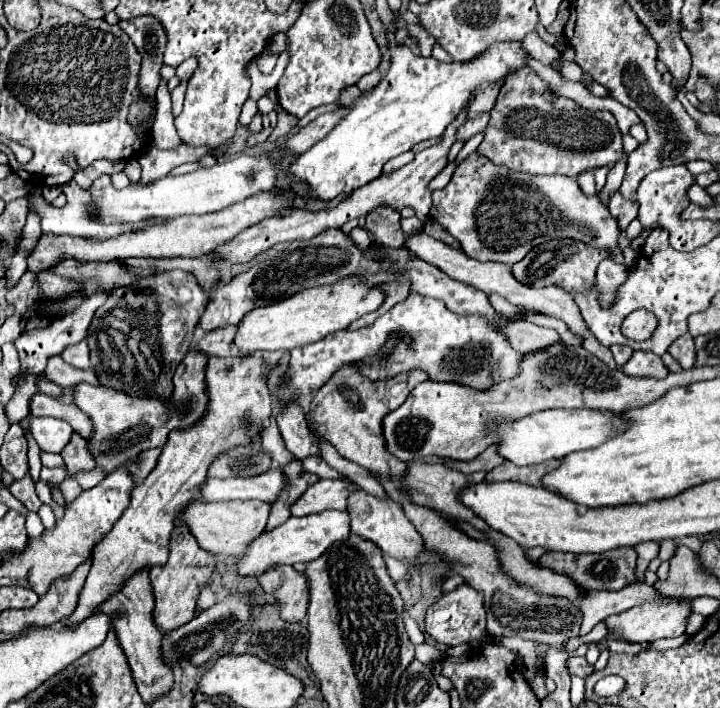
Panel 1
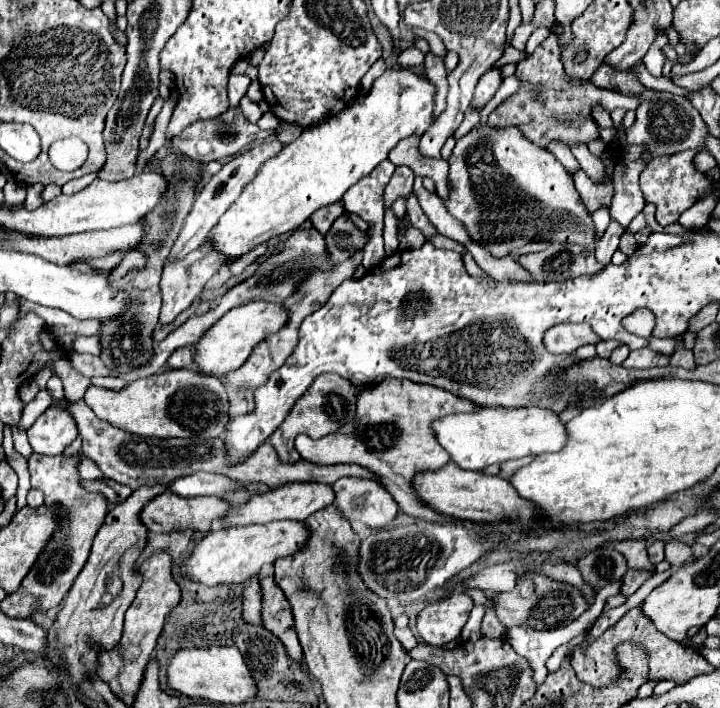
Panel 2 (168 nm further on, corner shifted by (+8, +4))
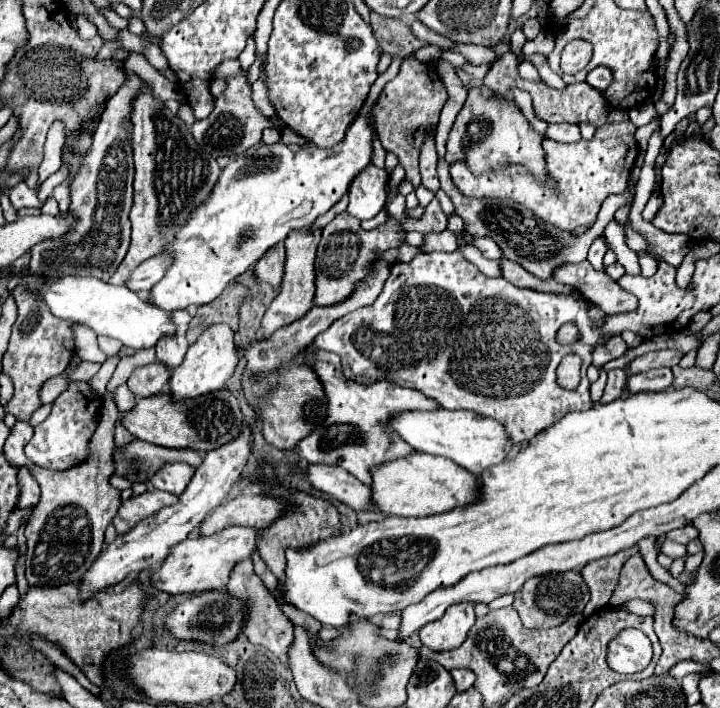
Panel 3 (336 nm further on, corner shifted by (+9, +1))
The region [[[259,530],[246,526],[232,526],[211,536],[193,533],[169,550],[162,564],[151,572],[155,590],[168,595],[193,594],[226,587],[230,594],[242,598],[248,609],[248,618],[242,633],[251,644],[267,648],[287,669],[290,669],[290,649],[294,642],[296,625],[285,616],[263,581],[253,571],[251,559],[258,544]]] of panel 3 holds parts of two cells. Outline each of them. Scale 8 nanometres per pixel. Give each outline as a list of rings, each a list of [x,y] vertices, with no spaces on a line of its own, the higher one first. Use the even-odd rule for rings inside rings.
[[[232,526],[211,536],[191,534],[183,542],[175,544],[162,564],[152,569],[153,588],[168,595],[181,595],[226,587],[234,564],[254,553],[259,532],[246,526]]]
[[[251,557],[239,560],[235,563],[226,589],[230,594],[242,598],[248,609],[248,618],[242,633],[248,638],[251,644],[267,648],[287,669],[290,669],[290,649],[294,642],[294,629],[296,625],[285,616],[274,599],[274,593],[268,591],[263,581],[253,571],[254,565]]]

